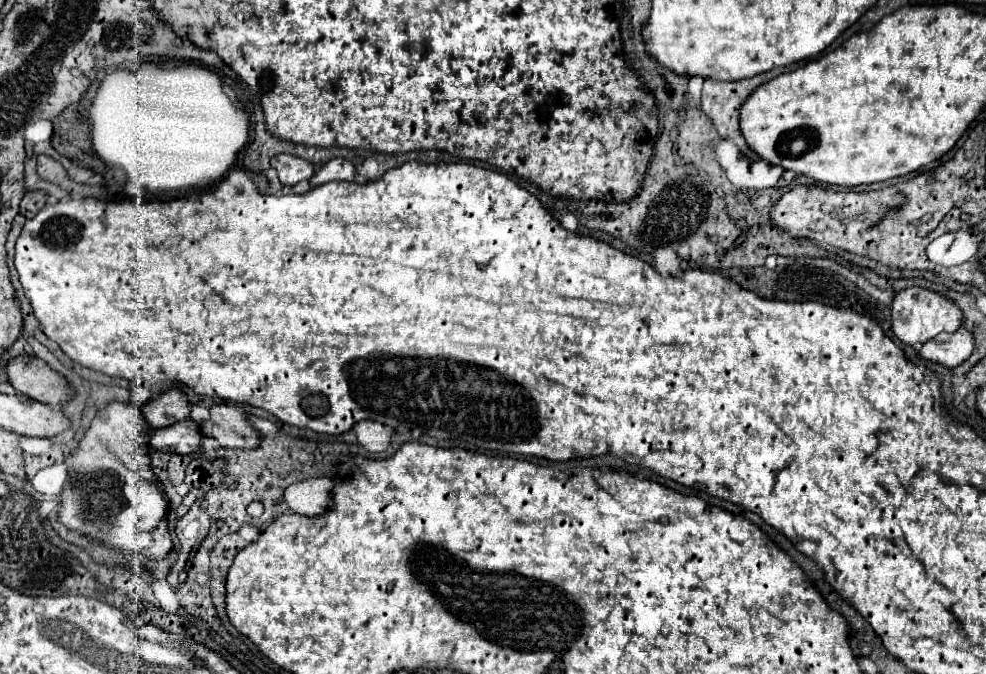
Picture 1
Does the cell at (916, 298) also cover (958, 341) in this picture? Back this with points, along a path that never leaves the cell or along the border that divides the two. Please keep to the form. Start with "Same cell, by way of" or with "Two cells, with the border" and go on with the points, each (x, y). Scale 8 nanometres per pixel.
Two cells, with the border (918, 349), (919, 346), (922, 346), (924, 343), (926, 343), (926, 341), (931, 341), (940, 333), (953, 333), (954, 331), (957, 331), (961, 326)

